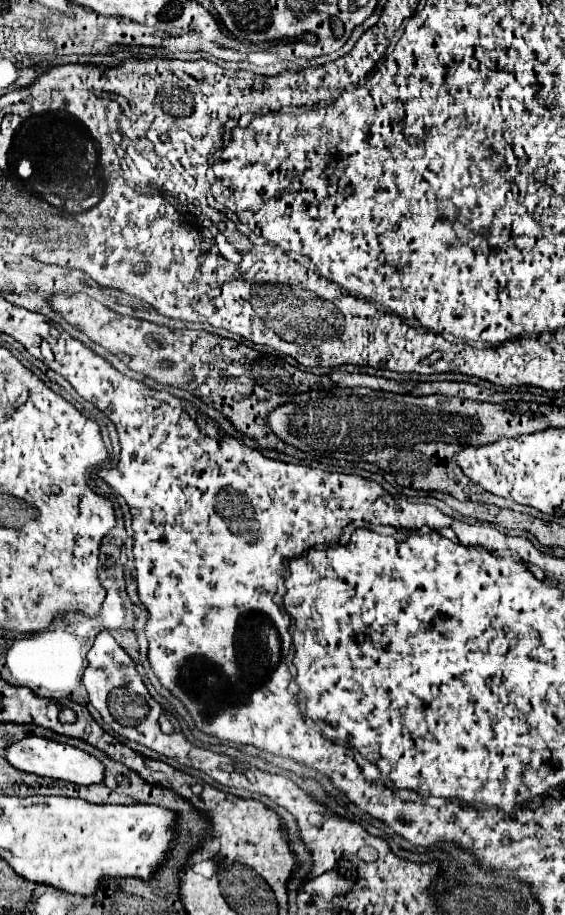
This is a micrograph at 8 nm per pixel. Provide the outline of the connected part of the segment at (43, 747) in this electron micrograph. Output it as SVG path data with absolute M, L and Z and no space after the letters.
M25 737L17 743L13 743L11 747L5 749L5 761L9 761L9 765L15 765L15 769L19 769L19 771L35 773L39 777L55 777L59 781L69 781L75 785L101 783L103 769L105 769L95 757L91 757L75 747L61 745L61 743L43 739L43 737Z

